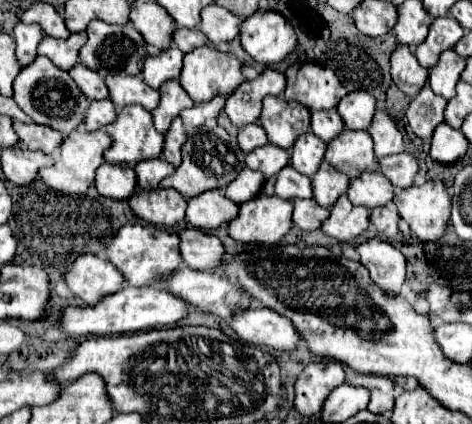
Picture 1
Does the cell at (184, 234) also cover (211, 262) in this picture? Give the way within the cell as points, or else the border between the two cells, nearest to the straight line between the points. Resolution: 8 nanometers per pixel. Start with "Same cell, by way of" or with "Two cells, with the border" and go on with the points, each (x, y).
Same cell, by way of (209, 255)

